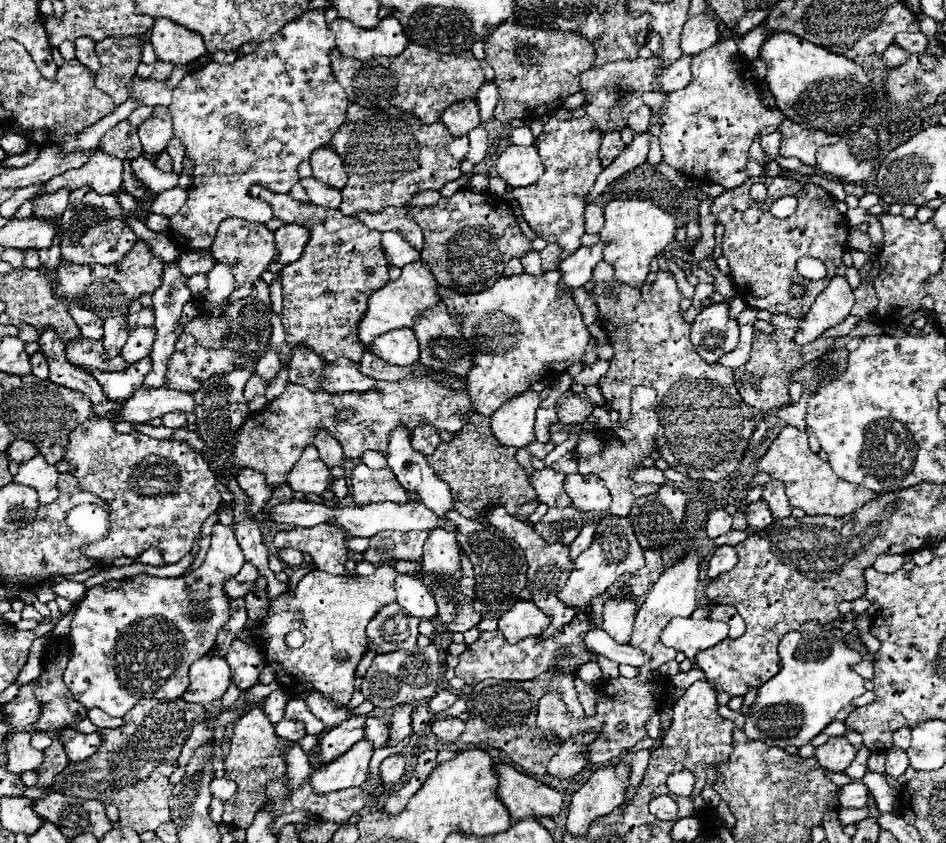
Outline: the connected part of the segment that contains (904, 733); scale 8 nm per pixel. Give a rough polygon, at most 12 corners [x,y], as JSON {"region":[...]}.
{"region":[[901,728],[893,734],[893,744],[907,750],[911,729]]}

